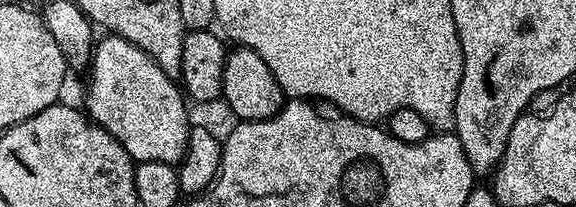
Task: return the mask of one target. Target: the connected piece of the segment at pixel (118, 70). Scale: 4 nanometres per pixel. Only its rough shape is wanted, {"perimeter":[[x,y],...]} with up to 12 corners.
{"perimeter":[[104,35],[90,119],[136,162],[178,165],[184,93],[133,42]]}

